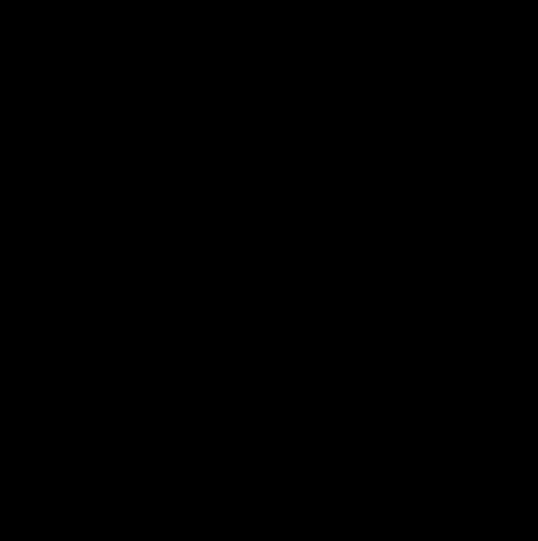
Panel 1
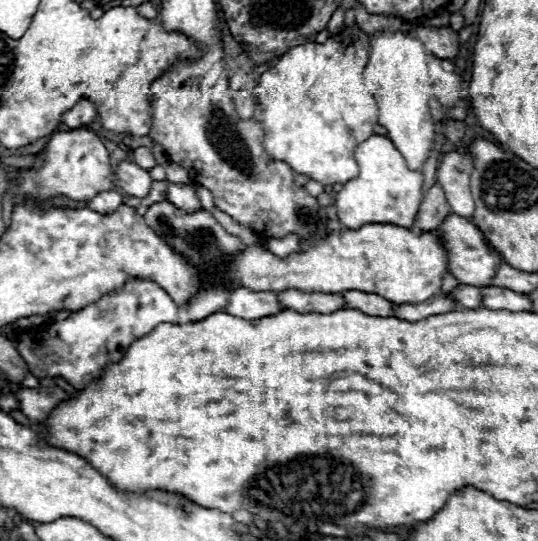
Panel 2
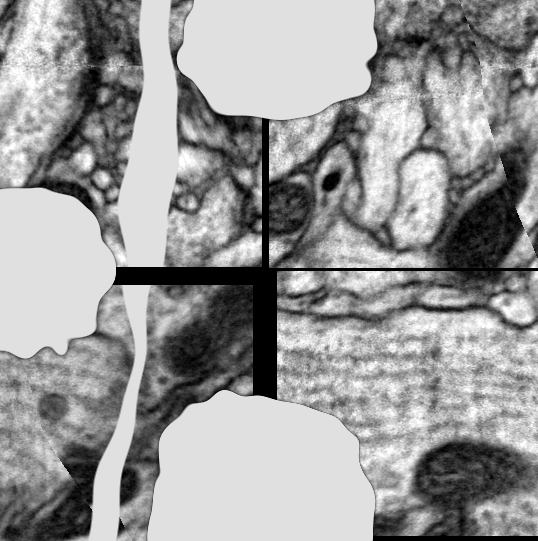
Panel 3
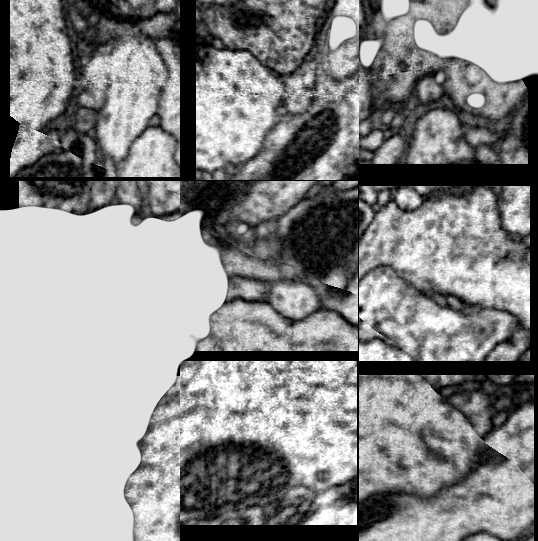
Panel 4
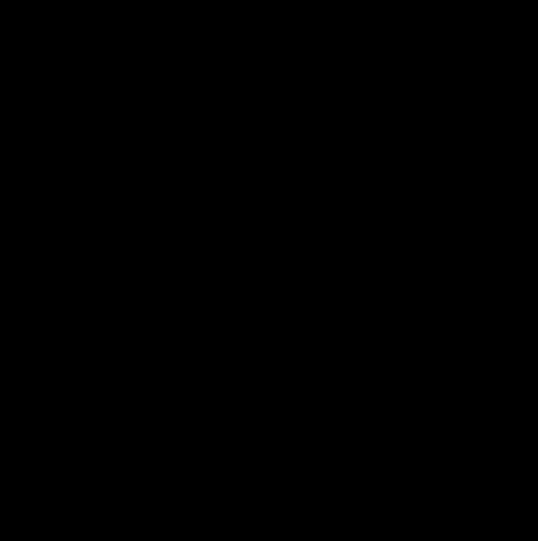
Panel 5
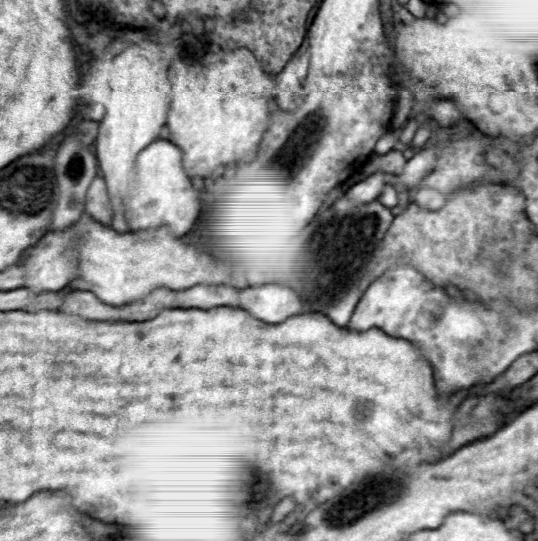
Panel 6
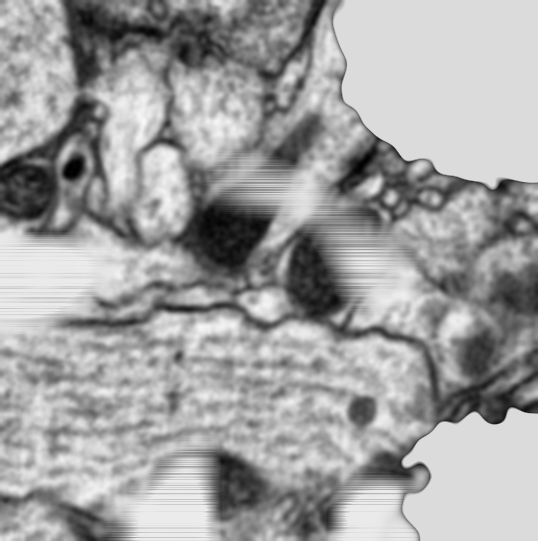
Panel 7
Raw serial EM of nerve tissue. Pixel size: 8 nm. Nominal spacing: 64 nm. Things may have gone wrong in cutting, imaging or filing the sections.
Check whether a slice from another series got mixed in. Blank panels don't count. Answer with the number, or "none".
none

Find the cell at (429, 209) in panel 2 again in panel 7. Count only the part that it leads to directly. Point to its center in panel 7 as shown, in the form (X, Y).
(96, 194)

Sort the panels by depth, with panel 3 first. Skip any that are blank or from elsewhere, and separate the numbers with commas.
3, 7, 6, 4, 2

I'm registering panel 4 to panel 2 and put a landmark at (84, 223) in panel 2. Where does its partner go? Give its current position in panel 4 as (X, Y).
(429, 221)

